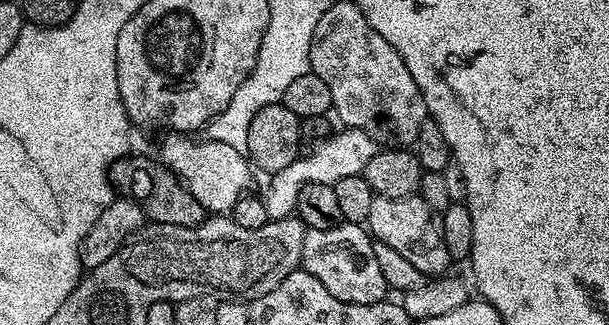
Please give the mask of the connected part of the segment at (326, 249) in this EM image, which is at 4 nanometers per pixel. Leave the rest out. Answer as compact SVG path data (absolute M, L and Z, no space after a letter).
M342 221L331 228L308 229L303 246L302 270L317 277L321 285L333 293L333 297L346 303L369 305L384 302L389 288L381 268L377 266L377 253L373 253L375 242L368 228L357 223Z

